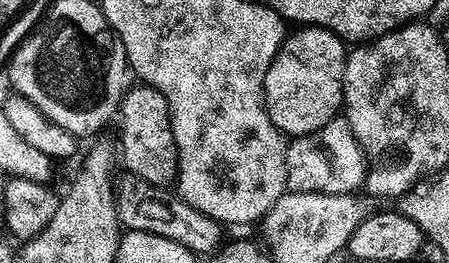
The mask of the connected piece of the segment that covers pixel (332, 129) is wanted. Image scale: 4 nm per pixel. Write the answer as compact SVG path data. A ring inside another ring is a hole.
M344 115L334 116L327 126L319 126L311 134L294 136L285 149L287 188L291 192L322 192L347 196L362 187L367 171L365 151L351 134L351 126Z

